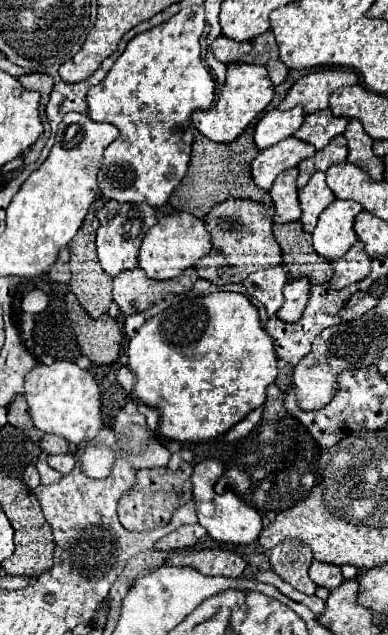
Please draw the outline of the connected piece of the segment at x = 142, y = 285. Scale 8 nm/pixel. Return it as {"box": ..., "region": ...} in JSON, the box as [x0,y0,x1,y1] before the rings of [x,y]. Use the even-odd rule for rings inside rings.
{"box":[114,267,196,315],"region":[[[136,267],[132,271],[122,271],[114,277],[114,303],[124,315],[142,313],[150,309],[158,299],[168,293],[186,293],[196,283],[196,269],[186,269],[180,277],[170,281],[156,281],[146,277],[146,273]]]}

